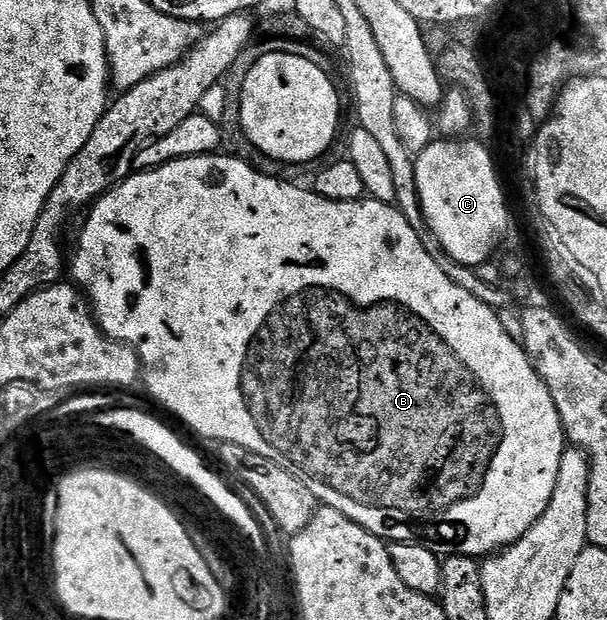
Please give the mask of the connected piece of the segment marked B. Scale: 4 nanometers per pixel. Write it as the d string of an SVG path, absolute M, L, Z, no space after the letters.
M217 152L217 153L214 153L214 154L203 154L203 155L202 155L202 156L194 156L194 157L193 157L193 158L179 158L179 159L178 159L178 160L174 160L174 161L173 161L173 162L171 162L171 163L170 163L170 164L166 164L166 165L165 165L165 166L159 166L159 168L157 168L157 170L142 170L142 171L139 171L139 172L132 172L132 173L129 173L129 175L128 175L128 177L127 177L127 178L125 178L125 179L124 179L124 181L122 181L122 182L119 182L119 184L117 184L117 185L116 185L116 187L115 187L115 188L113 188L113 190L108 190L108 191L106 191L106 193L105 193L105 194L104 194L104 195L103 195L103 196L102 196L102 197L100 197L100 198L98 198L98 199L96 199L96 201L95 201L95 202L93 202L93 203L92 203L92 205L91 205L91 207L90 207L90 209L89 209L89 210L88 210L88 211L87 211L87 214L88 214L88 213L89 213L89 214L88 214L88 219L86 219L86 220L85 220L85 222L84 222L84 223L82 223L82 224L81 224L81 226L80 226L80 235L78 235L78 236L77 236L77 238L76 238L76 251L74 251L74 252L73 252L73 254L72 254L72 251L71 251L71 254L70 254L70 278L71 278L71 274L72 274L72 278L73 278L73 279L72 279L72 278L71 278L71 281L72 281L72 282L73 282L73 283L75 283L75 285L76 285L76 286L77 286L77 287L80 287L80 288L82 288L82 290L83 290L83 293L84 293L84 294L85 294L85 295L86 295L86 297L87 297L87 299L88 299L88 301L89 301L89 303L90 303L90 305L91 305L91 308L92 308L92 312L93 312L93 315L94 315L94 317L95 317L95 319L96 319L96 323L97 323L97 324L99 324L99 325L100 325L100 328L101 328L101 330L103 330L103 331L104 331L104 334L105 334L105 335L106 335L106 337L108 337L108 338L113 338L113 339L114 339L114 340L115 340L115 342L124 342L124 343L125 343L125 344L126 344L126 345L128 345L128 346L131 346L131 347L132 347L132 349L133 349L133 350L135 350L135 352L136 352L136 354L137 354L137 356L138 356L138 357L139 357L139 358L140 358L140 368L141 368L141 371L142 371L142 382L143 382L143 385L145 385L145 384L146 384L146 385L148 385L148 390L149 390L149 391L148 391L148 390L147 390L147 393L148 393L148 394L149 394L149 395L150 395L150 398L151 398L151 394L150 394L150 393L152 393L152 398L153 398L153 400L154 400L154 401L156 401L156 402L161 402L161 404L162 404L162 405L164 405L164 406L165 406L165 408L166 408L166 409L168 409L168 410L169 410L169 412L170 412L170 413L172 413L172 414L173 414L173 416L174 416L174 417L176 417L176 418L181 418L181 420L182 420L182 421L184 421L184 422L185 422L185 424L186 424L186 425L188 425L188 426L189 426L189 428L190 428L190 429L192 429L192 430L193 430L193 432L194 432L194 433L196 433L196 434L201 434L201 436L202 436L202 437L204 437L204 438L213 438L213 440L214 440L214 441L216 441L216 444L223 444L223 443L225 443L225 442L229 442L229 443L230 443L230 444L234 444L234 445L235 445L235 446L241 446L241 447L242 447L242 448L246 448L246 449L247 449L247 450L249 450L249 451L250 451L250 452L258 452L258 456L266 456L266 460L274 460L274 464L278 464L278 465L280 465L280 466L281 466L281 467L282 467L282 468L286 468L286 472L290 472L290 476L298 476L298 480L302 480L302 484L304 484L304 485L305 485L305 486L306 486L306 487L308 487L308 488L310 488L310 492L312 492L312 493L313 493L313 494L314 494L314 496L315 496L315 497L316 497L316 500L317 500L317 503L320 503L320 504L323 504L323 505L326 505L326 506L329 506L329 507L330 507L330 508L334 508L334 509L335 509L335 510L337 510L337 511L338 511L338 512L342 512L342 513L343 513L343 514L345 514L345 515L346 515L346 516L347 516L347 518L349 518L349 519L350 519L350 520L354 520L354 521L355 521L355 522L356 522L356 523L358 523L358 524L359 524L359 526L361 526L361 527L362 527L362 528L366 528L366 529L367 529L367 530L368 530L368 531L370 531L370 532L371 532L371 534L373 534L373 535L374 535L374 536L378 536L378 537L379 537L379 538L383 538L383 539L385 539L385 540L387 540L387 541L388 541L388 542L389 542L389 543L394 543L394 542L419 542L419 543L421 543L421 544L423 544L423 545L425 545L425 546L431 546L431 547L433 547L433 548L435 548L435 549L436 549L436 550L437 550L437 551L439 551L439 553L440 553L440 554L441 554L441 555L444 555L444 556L447 556L447 555L449 555L449 554L465 554L465 555L466 555L466 556L470 556L470 557L471 557L471 558L475 558L475 559L477 559L477 560L480 560L480 559L483 559L483 558L484 558L484 557L485 557L485 556L491 556L491 555L493 555L493 554L495 554L495 553L497 553L497 552L499 552L499 551L501 551L501 550L503 550L503 549L504 549L504 547L506 547L506 546L510 546L510 545L512 545L512 543L514 543L514 542L516 542L516 541L517 541L517 540L519 540L519 539L520 539L520 538L521 538L521 536L522 536L522 535L523 535L523 534L524 534L524 533L526 533L526 532L527 532L527 531L528 531L528 529L529 529L529 528L530 528L530 527L532 527L532 525L533 525L533 524L534 524L534 523L536 523L536 521L537 521L537 520L539 520L539 519L540 519L540 517L541 517L541 516L542 516L542 512L546 512L546 508L547 508L547 507L548 507L548 505L549 505L549 504L550 504L550 500L551 500L551 499L552 499L552 497L553 497L553 496L554 496L554 488L555 488L555 487L556 487L556 485L557 485L557 484L558 484L558 472L559 472L559 471L560 471L560 465L561 465L561 464L562 464L562 456L563 456L563 455L564 455L564 452L565 452L565 449L566 449L566 435L565 435L565 432L564 432L564 425L563 425L563 424L562 424L562 420L561 420L561 419L560 419L560 413L559 413L559 412L558 412L558 408L557 408L557 407L556 407L556 405L555 405L555 404L554 404L554 396L550 396L550 388L546 388L546 384L545 384L545 383L544 383L544 381L542 381L542 379L541 379L541 378L540 378L540 377L539 377L539 376L538 376L538 372L537 372L537 371L536 371L536 370L535 370L535 369L534 369L534 367L532 367L532 362L531 362L531 360L530 360L530 359L529 359L529 358L528 358L528 354L527 354L527 352L525 352L525 350L524 350L524 347L523 347L523 345L521 345L521 343L520 343L520 342L519 342L519 341L517 341L517 339L516 339L516 338L515 338L515 337L513 337L513 338L514 338L514 339L512 339L512 338L511 338L511 336L510 336L510 335L508 335L508 330L507 330L507 328L506 328L506 327L504 327L504 322L503 322L503 320L502 320L502 319L500 319L500 318L499 318L499 316L498 316L498 315L496 315L496 314L499 314L499 313L497 313L497 311L496 311L496 310L495 310L495 309L493 309L493 307L490 307L490 306L487 306L487 305L486 305L486 304L485 304L485 302L483 302L483 301L482 301L482 300L478 300L478 299L477 299L477 298L476 298L476 297L475 297L475 296L474 296L474 295L473 295L473 294L471 294L471 293L470 293L470 292L466 292L466 288L458 288L458 284L454 284L454 280L450 280L450 276L446 276L446 272L442 272L442 268L438 268L438 264L437 264L437 263L436 263L436 261L435 261L435 260L434 260L434 256L430 256L430 255L429 255L429 254L428 254L428 253L427 253L427 252L426 252L426 248L425 248L425 247L424 247L424 245L423 245L423 244L422 244L422 240L421 240L421 239L420 239L420 234L419 234L419 233L418 233L418 232L414 232L414 228L410 228L410 224L409 224L409 223L408 223L408 221L407 221L407 220L406 220L406 216L402 216L402 212L401 212L401 211L400 211L400 210L397 210L397 209L396 209L396 207L395 207L395 205L392 205L392 204L389 204L389 203L387 203L387 202L378 202L378 201L376 201L376 199L375 199L375 198L370 198L370 197L365 197L365 198L364 198L364 199L363 199L363 200L361 200L361 201L358 201L358 202L339 202L339 201L338 201L338 200L326 200L326 199L325 199L325 198L324 198L324 197L323 197L323 196L322 196L322 195L321 195L321 194L317 194L317 193L316 193L316 191L315 191L315 189L312 189L312 188L308 188L308 190L303 190L303 188L302 188L302 187L300 187L300 186L291 186L291 184L290 184L290 183L288 183L288 182L279 182L279 180L278 180L278 179L276 179L276 178L271 178L271 176L270 176L270 175L268 175L268 174L259 174L259 172L258 172L258 171L256 171L256 170L255 170L255 169L256 169L256 168L257 168L257 167L256 167L256 166L255 166L255 165L253 165L253 163L250 163L250 162L243 162L243 161L242 161L242 160L240 160L240 159L234 159L234 158L229 158L229 157L228 157L228 156L227 156L227 155L225 155L225 154L223 154L223 153L221 153L221 152Z

